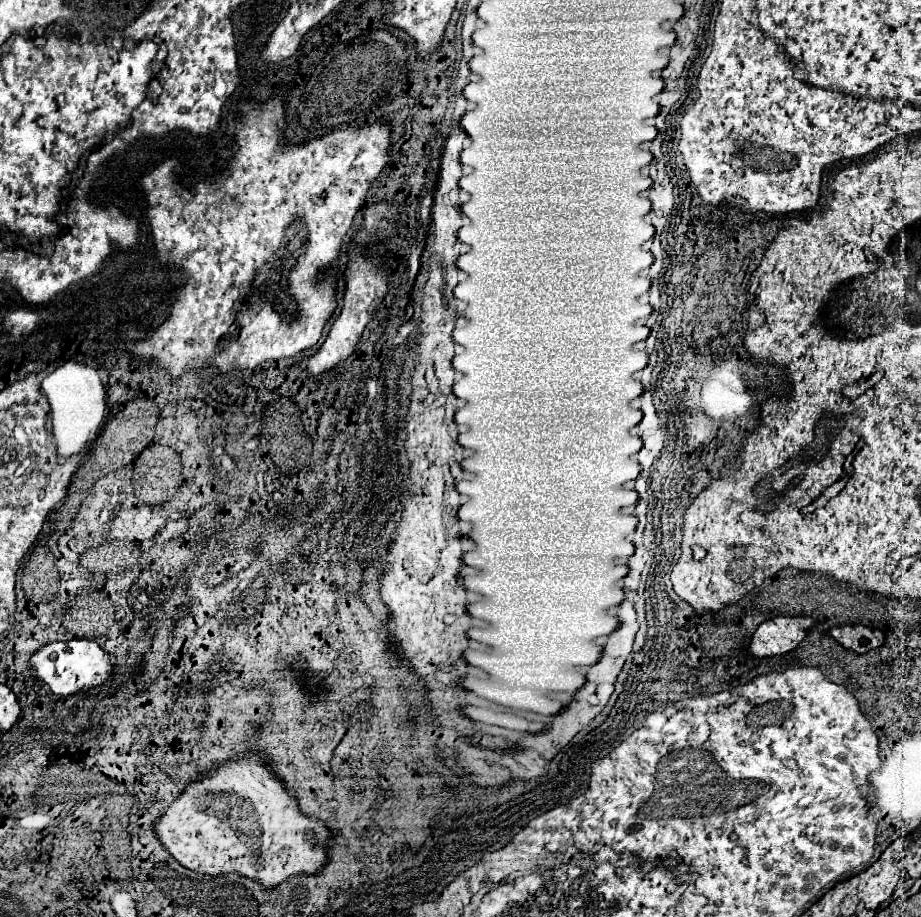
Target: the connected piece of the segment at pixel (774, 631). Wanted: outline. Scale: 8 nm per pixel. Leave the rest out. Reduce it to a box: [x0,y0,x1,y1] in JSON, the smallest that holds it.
[749,616,817,658]

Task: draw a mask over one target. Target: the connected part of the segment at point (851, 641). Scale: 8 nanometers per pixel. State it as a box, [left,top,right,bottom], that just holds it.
[829,626,885,654]

